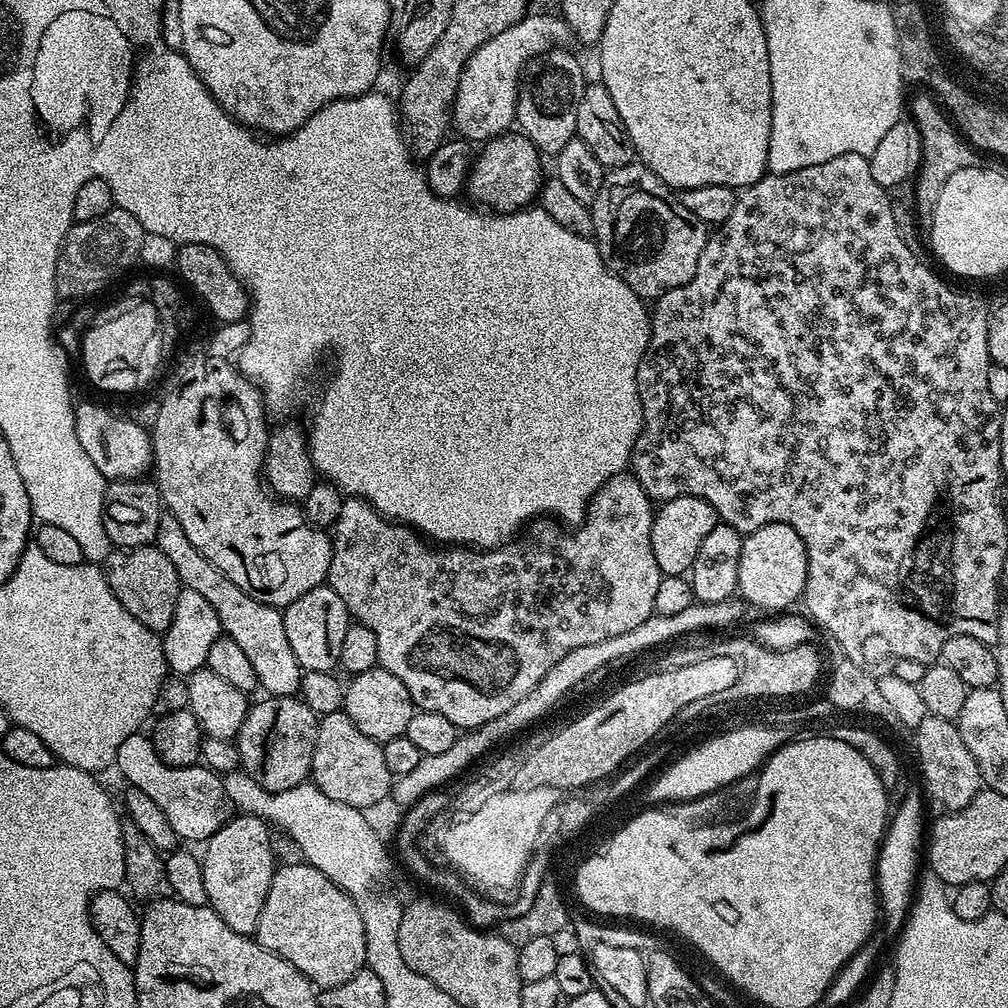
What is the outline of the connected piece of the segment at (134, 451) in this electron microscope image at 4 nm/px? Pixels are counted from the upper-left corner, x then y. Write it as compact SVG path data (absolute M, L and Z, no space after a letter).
M77 403L75 409L74 430L78 434L78 442L82 442L82 450L90 454L90 462L98 466L105 481L138 480L153 471L152 437L145 425L143 428L100 404Z

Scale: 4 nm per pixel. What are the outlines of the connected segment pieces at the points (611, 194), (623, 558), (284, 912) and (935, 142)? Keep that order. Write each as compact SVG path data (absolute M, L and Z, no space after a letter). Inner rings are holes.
M633 162L605 171L602 190L598 190L596 199L591 205L594 220L593 237L600 249L600 256L608 264L609 270L630 290L634 290L641 298L659 298L664 292L674 290L690 278L694 278L694 270L698 270L698 258L706 246L710 232L705 224L686 206L682 206L679 195L667 184L661 182L650 169L639 162Z
M621 474L610 478L592 495L592 501L588 504L588 515L585 516L583 524L575 530L565 530L563 527L560 527L561 529L540 528L533 540L517 539L515 542L502 544L498 548L469 550L464 546L433 546L421 539L413 529L401 526L396 522L389 522L371 504L359 498L348 498L345 499L340 517L337 518L334 525L332 561L326 584L327 587L334 590L334 594L338 594L338 598L342 598L342 602L348 608L349 617L357 624L365 624L374 634L374 638L378 638L379 667L394 674L394 678L402 678L402 686L406 686L406 690L410 690L413 705L425 712L442 714L442 718L450 718L450 722L454 722L457 729L471 730L498 718L498 714L506 714L506 710L510 710L510 706L514 706L514 702L518 702L523 696L530 694L532 685L544 677L544 672L550 670L550 666L554 662L558 662L558 658L562 658L562 654L574 650L574 646L587 646L589 642L602 642L602 638L614 638L614 634L626 634L626 630L634 630L634 626L638 626L638 622L646 622L646 618L653 616L656 611L654 594L658 594L658 582L662 575L658 562L654 562L654 550L650 542L653 515L653 501L649 500L646 490L642 490L636 477L631 474ZM440 636L442 636L442 642L444 642L444 638L454 640L454 646L460 646L460 640L498 642L498 648L494 648L494 652L496 650L506 652L506 660L510 662L508 666L504 666L506 672L498 680L498 688L502 688L502 690L484 688L482 694L476 694L474 690L470 690L462 684L454 684L454 696L452 696L450 684L432 682L432 678L428 678L426 672L414 672L408 666L408 662L418 660L418 652L424 650L424 644L428 644L428 640L438 640Z
M306 862L277 867L254 933L256 943L290 962L317 989L333 988L366 964L366 934L356 901Z
M922 92L922 95L916 97L913 102L911 99L908 110L911 110L909 112L910 118L918 126L923 146L920 155L920 168L914 180L914 185L916 184L916 212L919 222L924 225L924 228L928 228L931 227L934 206L937 204L942 186L958 170L975 167L979 163L977 158L979 155L972 144L961 136L949 115L931 95Z

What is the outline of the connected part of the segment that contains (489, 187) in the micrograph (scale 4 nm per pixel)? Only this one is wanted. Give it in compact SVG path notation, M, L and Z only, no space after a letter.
M505 134L497 136L495 140L487 141L484 148L479 149L478 155L472 161L472 170L468 174L466 185L467 195L472 195L477 205L494 212L518 212L521 208L529 207L537 199L541 190L542 177L540 178L541 153L536 151L528 137L523 134Z

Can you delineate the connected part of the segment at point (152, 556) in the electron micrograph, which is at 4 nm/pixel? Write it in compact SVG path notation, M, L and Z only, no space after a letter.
M155 546L113 550L106 561L106 575L110 590L150 631L163 634L174 618L174 606L178 606L178 594L182 587L170 558Z

